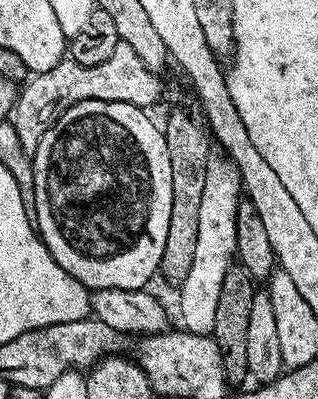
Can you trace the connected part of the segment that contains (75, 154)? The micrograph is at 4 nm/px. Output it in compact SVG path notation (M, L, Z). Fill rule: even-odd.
M84 100L71 106L61 117L43 134L43 142L32 152L33 173L35 174L35 227L41 241L51 250L51 258L63 266L71 278L75 278L83 287L98 292L99 290L139 290L148 285L148 280L158 275L163 246L167 243L167 222L171 222L171 157L167 154L165 133L155 121L149 117L150 113L143 108L136 108L127 102L99 102L98 100Z

